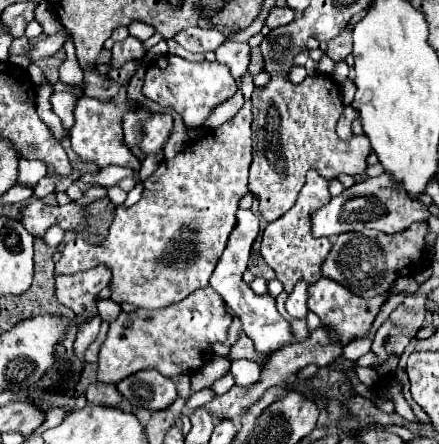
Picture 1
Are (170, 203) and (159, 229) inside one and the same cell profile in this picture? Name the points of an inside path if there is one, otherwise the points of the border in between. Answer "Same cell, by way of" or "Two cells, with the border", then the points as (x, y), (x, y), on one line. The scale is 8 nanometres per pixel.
Same cell, by way of (150, 217)

